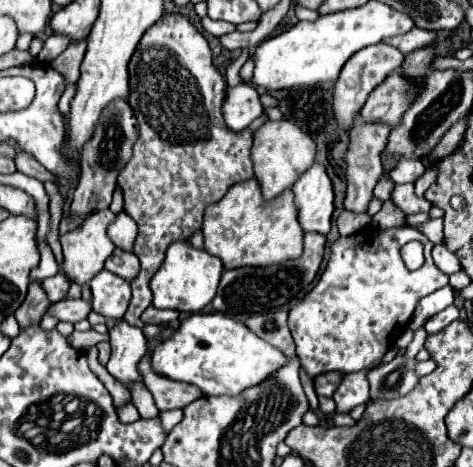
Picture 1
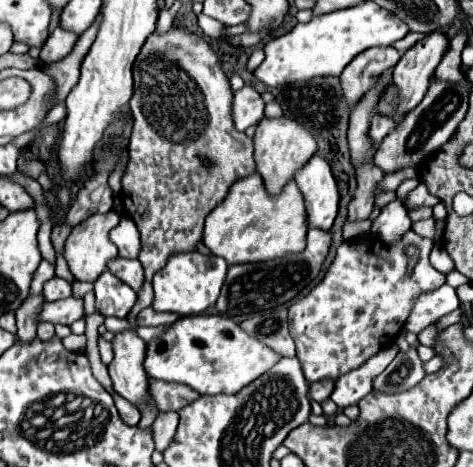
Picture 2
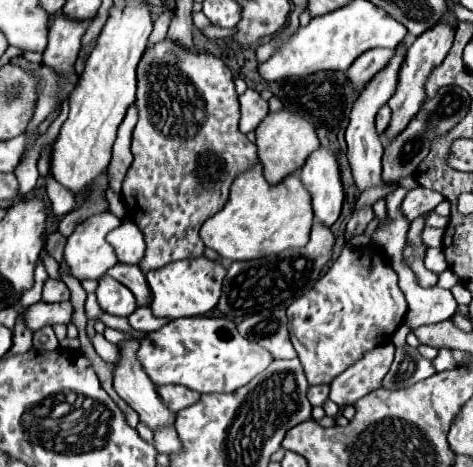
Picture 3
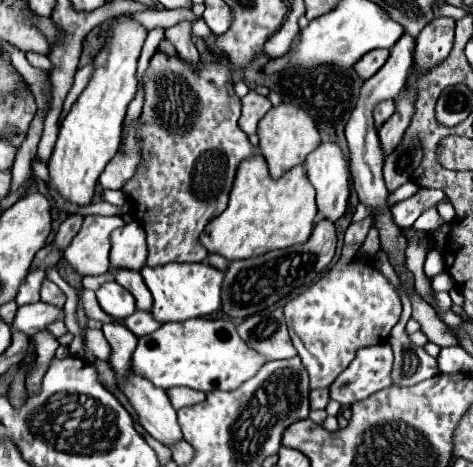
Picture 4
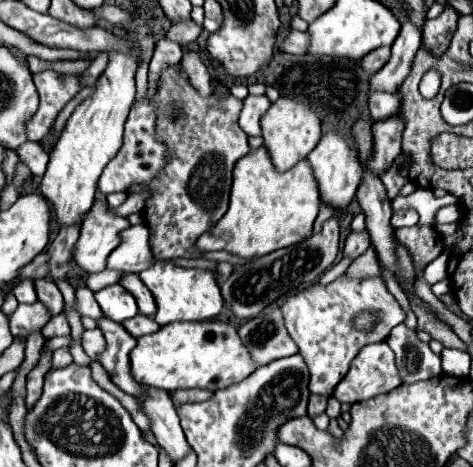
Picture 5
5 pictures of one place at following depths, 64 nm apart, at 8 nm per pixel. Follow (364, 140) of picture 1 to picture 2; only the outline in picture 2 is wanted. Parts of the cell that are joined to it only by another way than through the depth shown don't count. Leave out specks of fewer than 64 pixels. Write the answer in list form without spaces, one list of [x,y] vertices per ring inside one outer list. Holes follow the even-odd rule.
[[[386,114],[372,116],[372,140],[376,140],[376,146],[392,128],[396,128],[396,122],[392,118],[388,118]],[[372,168],[364,180],[358,178],[358,188],[354,192],[354,200],[348,204],[348,220],[350,222],[360,222],[368,220],[372,210],[374,210],[374,186],[384,178],[384,174],[378,168]]]

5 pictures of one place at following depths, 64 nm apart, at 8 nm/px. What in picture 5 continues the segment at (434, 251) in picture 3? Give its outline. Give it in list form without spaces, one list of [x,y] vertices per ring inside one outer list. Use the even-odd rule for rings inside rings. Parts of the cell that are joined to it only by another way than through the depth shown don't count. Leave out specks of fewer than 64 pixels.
[[[446,254],[438,256],[436,262],[430,264],[428,270],[424,270],[424,280],[426,280],[430,286],[436,284],[436,282],[440,282],[440,280],[444,280],[444,278],[448,278],[448,256],[446,256]]]

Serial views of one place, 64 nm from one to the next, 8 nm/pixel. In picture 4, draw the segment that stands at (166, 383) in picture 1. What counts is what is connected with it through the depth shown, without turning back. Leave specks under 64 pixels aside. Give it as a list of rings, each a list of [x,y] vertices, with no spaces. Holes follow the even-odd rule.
[[[170,388],[168,398],[172,400],[172,406],[176,410],[180,410],[184,406],[192,406],[192,404],[202,402],[206,398],[206,394],[200,390],[192,390],[192,388]]]

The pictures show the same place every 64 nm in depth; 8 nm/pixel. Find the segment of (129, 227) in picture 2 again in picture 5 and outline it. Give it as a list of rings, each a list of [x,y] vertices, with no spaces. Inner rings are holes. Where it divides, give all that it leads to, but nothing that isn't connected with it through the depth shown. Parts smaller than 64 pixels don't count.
[[[144,224],[130,226],[122,232],[120,246],[108,256],[110,270],[118,270],[122,274],[140,274],[142,270],[148,270],[154,266],[154,256],[148,242],[148,228]]]

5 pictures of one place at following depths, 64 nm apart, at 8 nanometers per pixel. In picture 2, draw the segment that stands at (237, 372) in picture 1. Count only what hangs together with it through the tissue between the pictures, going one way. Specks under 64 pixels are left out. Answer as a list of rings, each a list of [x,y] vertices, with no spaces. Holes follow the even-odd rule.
[[[200,314],[178,318],[168,330],[146,344],[144,370],[154,380],[186,384],[198,394],[236,394],[252,380],[272,368],[280,356],[260,344],[222,314]]]

